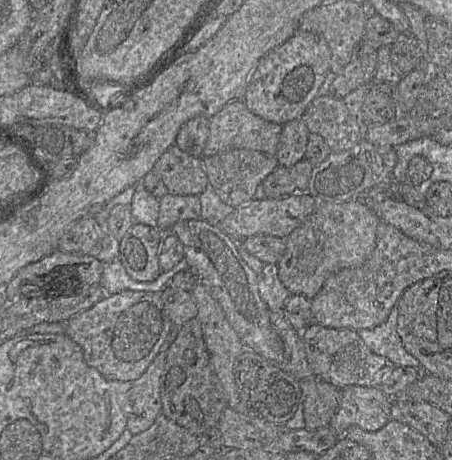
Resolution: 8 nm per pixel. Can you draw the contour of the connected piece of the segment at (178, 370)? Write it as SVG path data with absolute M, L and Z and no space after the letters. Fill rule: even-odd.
M196 317L182 325L176 339L168 348L160 379L160 395L162 413L197 437L217 427L222 412L228 407L223 386L210 363L201 323ZM187 349L193 350L196 354L193 364L187 363L184 359Z

